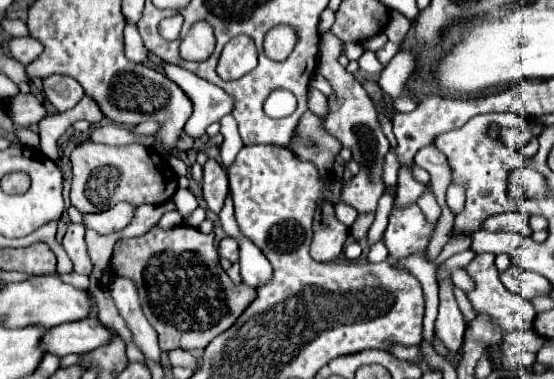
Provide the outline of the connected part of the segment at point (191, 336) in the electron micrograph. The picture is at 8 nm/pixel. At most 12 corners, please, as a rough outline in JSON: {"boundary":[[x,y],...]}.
{"boundary":[[153,226],[117,240],[163,352],[205,348],[255,298],[215,236]]}

